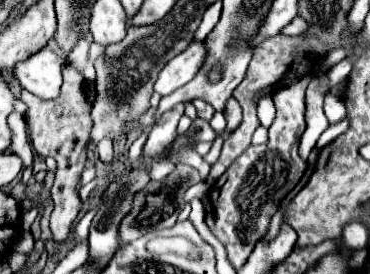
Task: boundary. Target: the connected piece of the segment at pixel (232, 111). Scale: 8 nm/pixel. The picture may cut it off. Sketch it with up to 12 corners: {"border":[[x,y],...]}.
{"border":[[233,97],[227,101],[227,131],[241,123],[241,105]]}

